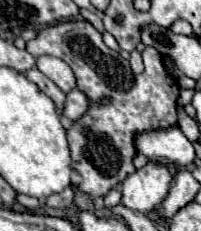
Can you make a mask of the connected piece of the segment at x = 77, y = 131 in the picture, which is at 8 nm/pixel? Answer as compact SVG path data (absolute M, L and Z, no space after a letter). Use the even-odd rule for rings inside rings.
M70 20L70 22L60 22L54 26L46 26L44 30L38 32L38 36L34 40L30 40L26 44L26 50L38 58L42 54L50 54L56 58L62 58L74 72L76 76L76 84L78 90L84 92L90 100L90 108L88 112L80 118L74 120L70 124L70 128L66 130L66 138L70 144L70 152L72 152L72 168L74 172L80 174L80 184L78 188L88 194L90 198L104 198L110 190L114 190L116 186L120 186L136 168L132 164L132 156L136 156L136 136L146 132L146 130L162 130L162 128L170 128L178 124L178 94L180 88L176 84L176 80L168 74L168 70L162 64L162 56L156 48L144 48L142 50L142 60L144 60L144 72L142 74L134 74L130 68L128 58L124 58L120 52L110 50L104 42L102 42L102 34L86 20ZM108 96L110 102L108 104L100 104L100 100Z

